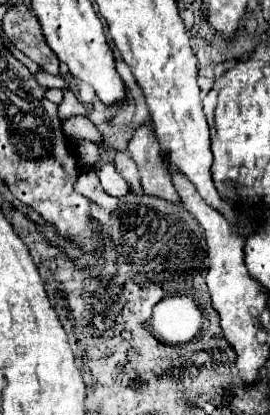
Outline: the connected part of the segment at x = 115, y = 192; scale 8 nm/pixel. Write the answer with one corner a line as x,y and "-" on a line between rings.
106,166
102,172
100,172
100,182
102,182
102,188
110,194
110,196
124,196
126,190
128,190
128,184
126,180
120,176
120,172
114,168
114,166

